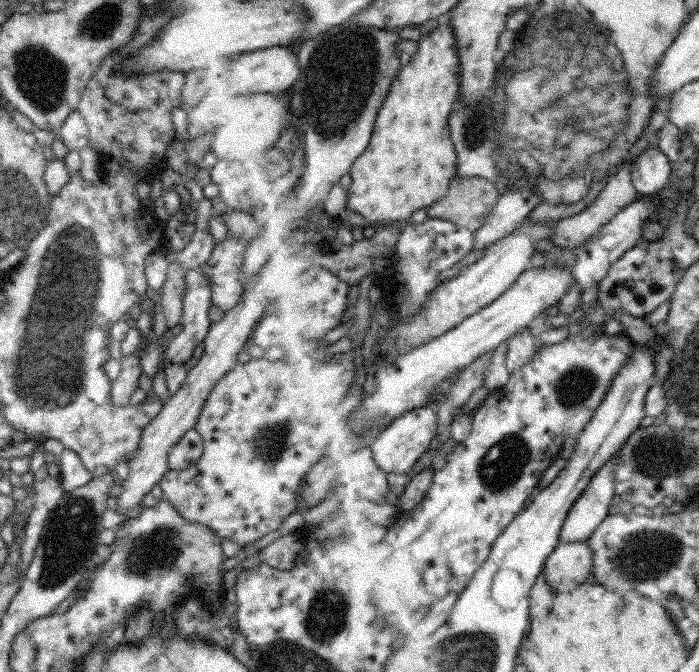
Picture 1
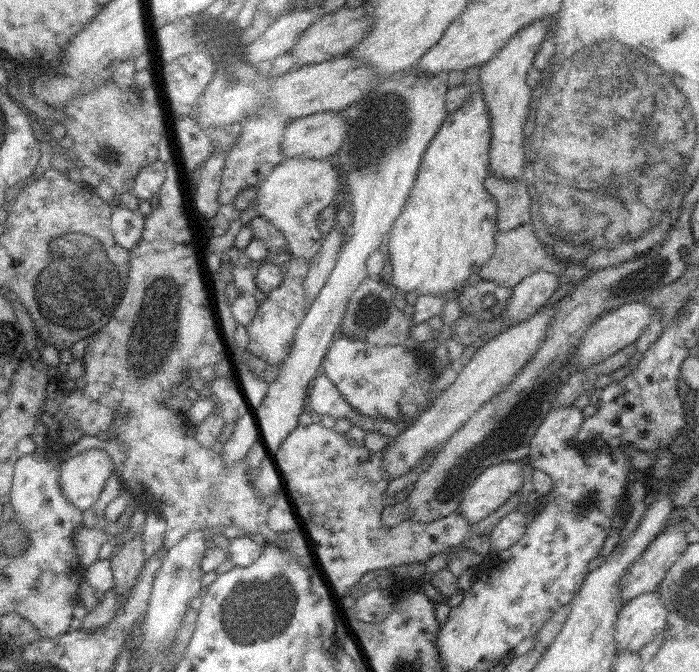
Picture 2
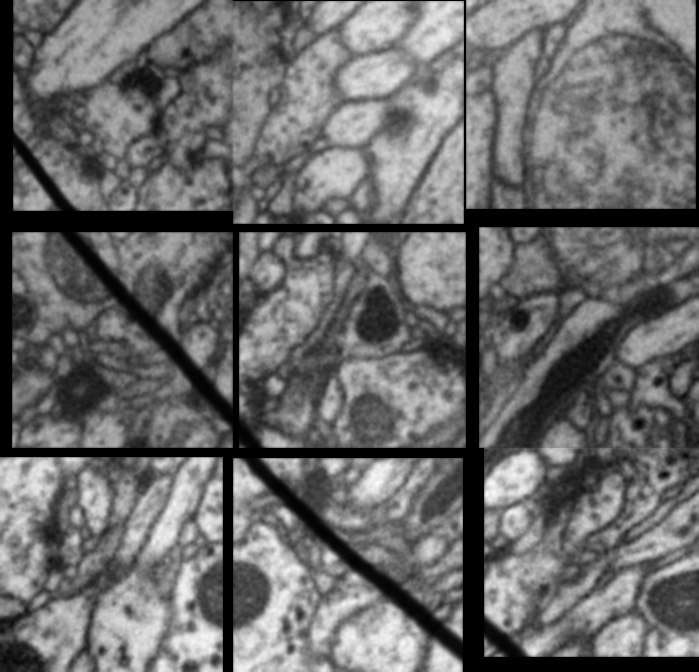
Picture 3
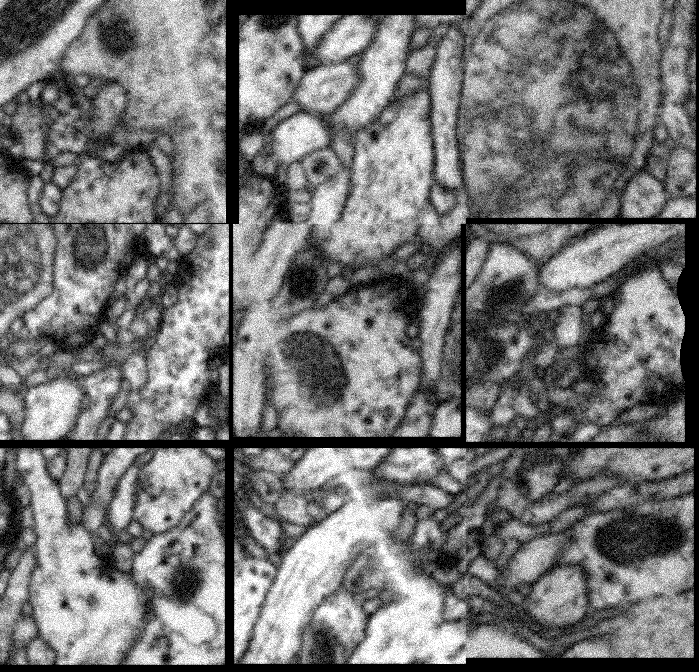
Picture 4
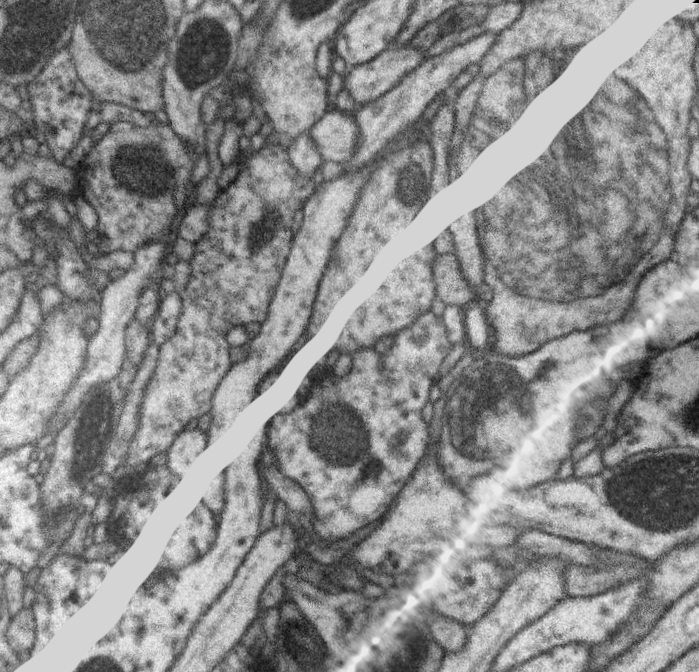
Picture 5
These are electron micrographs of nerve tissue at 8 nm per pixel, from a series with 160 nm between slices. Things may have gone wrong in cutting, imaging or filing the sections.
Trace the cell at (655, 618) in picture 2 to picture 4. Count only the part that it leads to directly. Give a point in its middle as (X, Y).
(561, 598)

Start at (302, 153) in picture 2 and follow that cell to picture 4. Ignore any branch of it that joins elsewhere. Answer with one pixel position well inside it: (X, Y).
(329, 86)

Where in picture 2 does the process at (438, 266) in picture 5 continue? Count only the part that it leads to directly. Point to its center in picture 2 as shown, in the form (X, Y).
(519, 255)

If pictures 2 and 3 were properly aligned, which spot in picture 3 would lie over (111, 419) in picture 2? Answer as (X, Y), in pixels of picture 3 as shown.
(118, 395)

